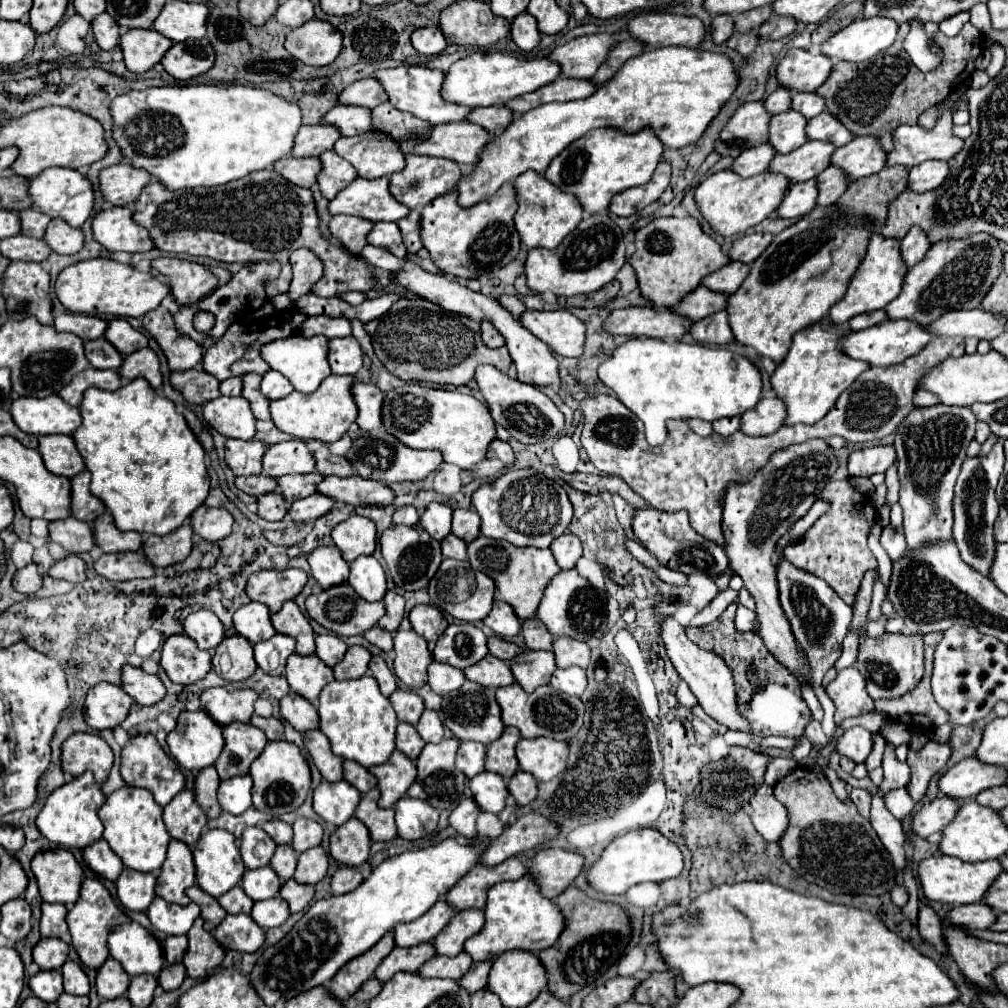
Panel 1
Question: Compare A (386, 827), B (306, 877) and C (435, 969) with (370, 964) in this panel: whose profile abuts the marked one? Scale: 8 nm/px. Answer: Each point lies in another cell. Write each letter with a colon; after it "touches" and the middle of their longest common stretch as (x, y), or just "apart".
A: apart
B: apart
C: apart

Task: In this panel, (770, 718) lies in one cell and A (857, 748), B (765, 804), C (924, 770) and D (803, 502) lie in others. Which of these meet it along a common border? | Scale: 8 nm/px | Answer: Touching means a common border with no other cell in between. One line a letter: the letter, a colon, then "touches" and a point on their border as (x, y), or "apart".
A: apart
B: apart
C: apart
D: touches (772, 654)

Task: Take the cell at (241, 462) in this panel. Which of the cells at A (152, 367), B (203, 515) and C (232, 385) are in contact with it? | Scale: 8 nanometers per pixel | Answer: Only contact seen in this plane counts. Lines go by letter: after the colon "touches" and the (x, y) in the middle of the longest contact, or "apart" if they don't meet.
A: apart
B: apart
C: apart

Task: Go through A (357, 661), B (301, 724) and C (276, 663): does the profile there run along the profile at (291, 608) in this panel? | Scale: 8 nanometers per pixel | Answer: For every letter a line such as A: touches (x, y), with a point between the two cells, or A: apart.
A: apart
B: apart
C: touches (290, 637)

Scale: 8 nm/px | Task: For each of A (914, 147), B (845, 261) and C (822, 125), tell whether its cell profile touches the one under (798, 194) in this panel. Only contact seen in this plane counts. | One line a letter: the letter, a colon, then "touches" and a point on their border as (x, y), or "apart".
A: apart
B: touches (808, 214)
C: apart

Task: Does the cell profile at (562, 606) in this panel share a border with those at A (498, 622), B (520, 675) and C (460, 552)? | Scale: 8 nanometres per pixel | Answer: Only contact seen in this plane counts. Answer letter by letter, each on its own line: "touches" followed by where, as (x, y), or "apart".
A: apart
B: apart
C: apart

